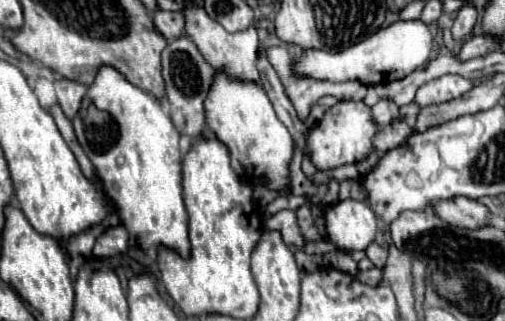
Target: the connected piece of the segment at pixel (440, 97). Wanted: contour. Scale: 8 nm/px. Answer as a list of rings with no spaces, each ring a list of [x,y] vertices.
[[[442,75],[438,79],[432,79],[424,85],[418,87],[414,103],[420,107],[434,105],[434,103],[444,103],[450,99],[456,99],[464,95],[468,89],[472,89],[472,81],[464,79],[460,75]]]

